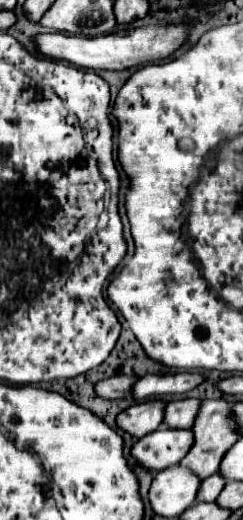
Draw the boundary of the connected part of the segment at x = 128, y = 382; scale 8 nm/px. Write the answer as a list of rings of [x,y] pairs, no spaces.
[[[113,376],[107,380],[101,380],[95,386],[95,392],[101,398],[127,398],[131,396],[131,388],[135,386],[135,380],[139,380],[139,376]]]

